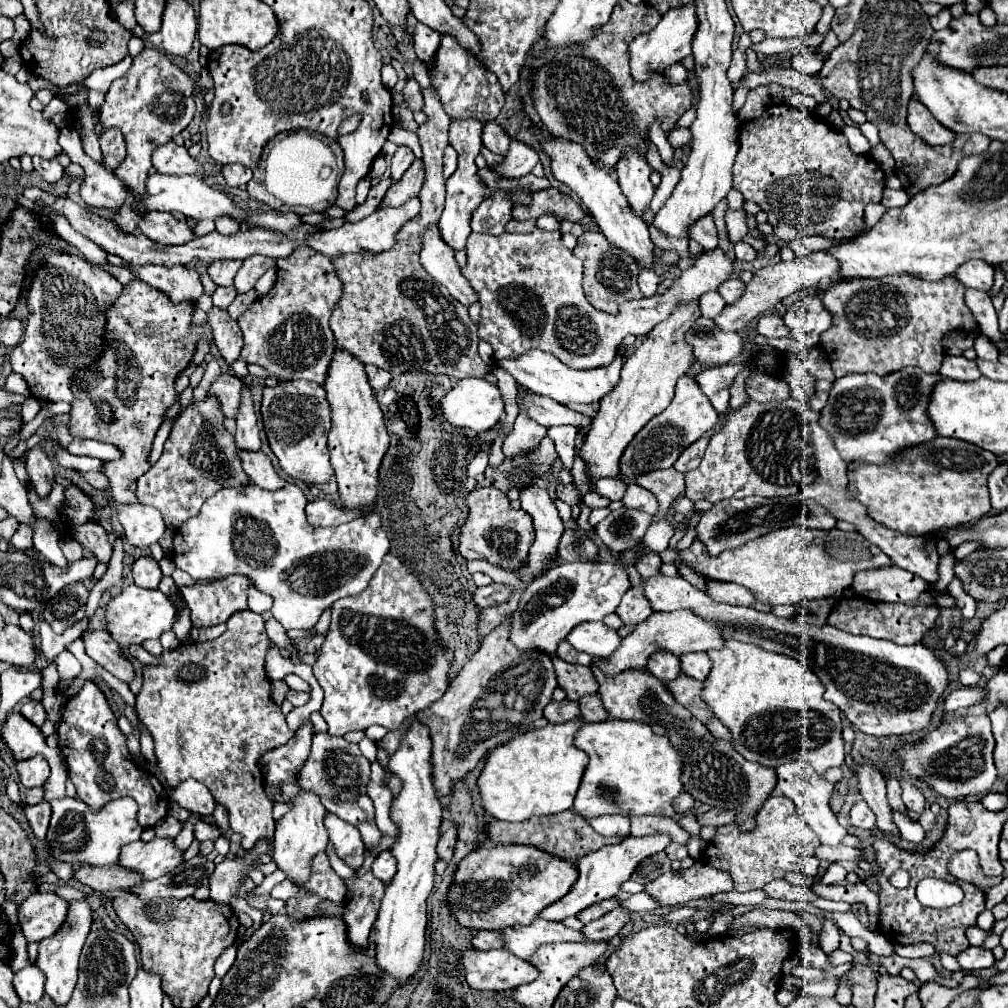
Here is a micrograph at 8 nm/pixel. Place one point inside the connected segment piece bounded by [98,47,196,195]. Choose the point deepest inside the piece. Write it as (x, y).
(154, 101)

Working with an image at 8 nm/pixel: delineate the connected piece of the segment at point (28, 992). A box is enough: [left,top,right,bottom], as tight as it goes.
[12,965,44,1003]

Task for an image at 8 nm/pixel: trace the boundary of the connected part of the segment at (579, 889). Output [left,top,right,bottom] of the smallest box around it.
[540,833,670,921]

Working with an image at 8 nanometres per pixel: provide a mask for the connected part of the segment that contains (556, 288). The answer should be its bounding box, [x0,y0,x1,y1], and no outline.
[462,229,734,369]

